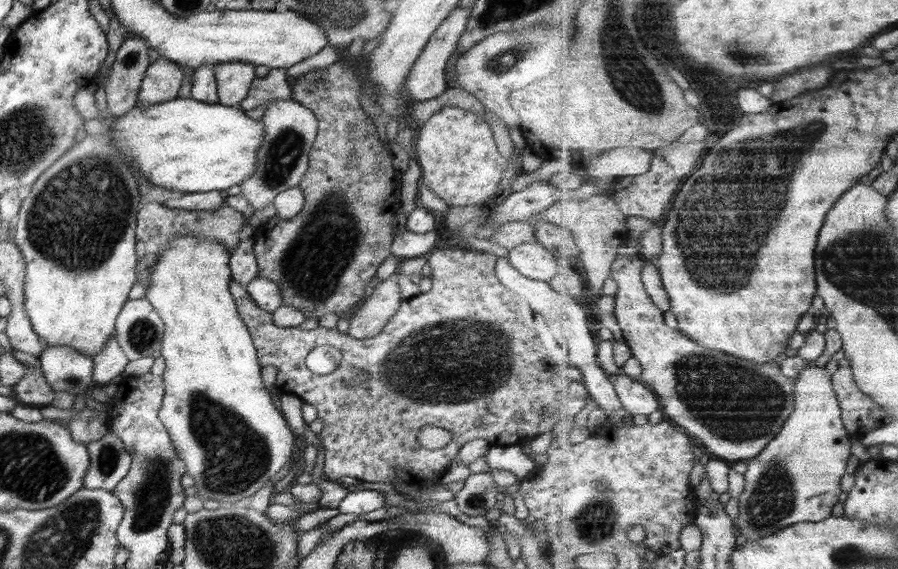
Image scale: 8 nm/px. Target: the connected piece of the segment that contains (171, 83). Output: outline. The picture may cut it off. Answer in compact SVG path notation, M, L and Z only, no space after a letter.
M161 56L149 64L141 81L136 105L146 107L151 103L165 102L177 97L184 75L179 67Z

